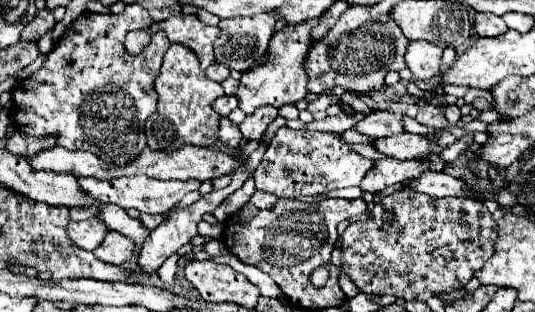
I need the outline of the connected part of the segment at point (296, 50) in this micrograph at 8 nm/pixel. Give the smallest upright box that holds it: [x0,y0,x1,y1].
[238,20,318,114]

